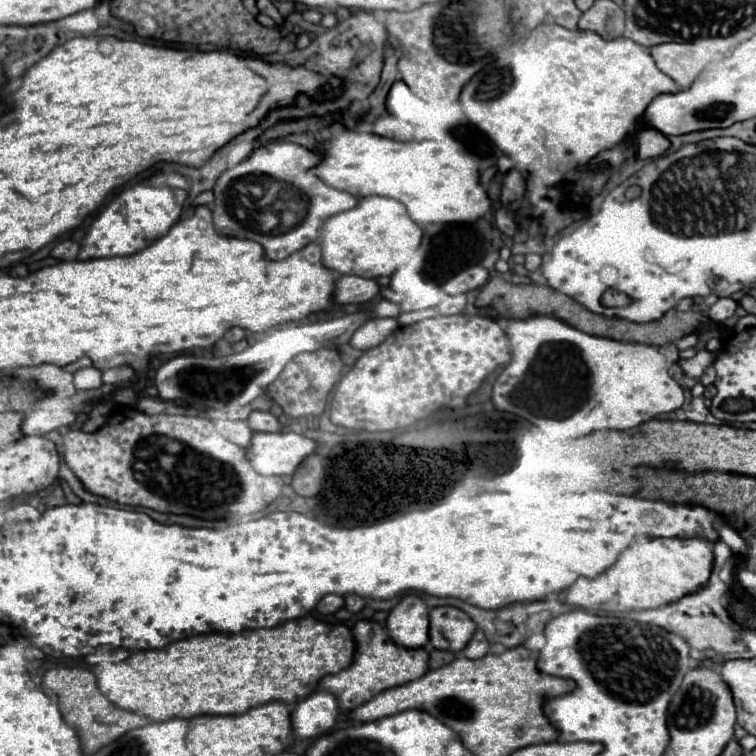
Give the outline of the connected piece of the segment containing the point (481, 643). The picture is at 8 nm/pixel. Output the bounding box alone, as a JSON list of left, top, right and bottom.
[462,629,488,659]

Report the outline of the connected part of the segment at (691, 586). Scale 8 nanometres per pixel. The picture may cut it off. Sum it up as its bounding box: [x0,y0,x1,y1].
[562,535,712,611]

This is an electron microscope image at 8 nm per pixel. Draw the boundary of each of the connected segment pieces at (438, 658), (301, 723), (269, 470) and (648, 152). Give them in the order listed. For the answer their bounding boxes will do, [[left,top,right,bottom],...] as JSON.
[[428,651,454,669],[292,691,338,739],[240,433,316,475],[636,127,670,159]]

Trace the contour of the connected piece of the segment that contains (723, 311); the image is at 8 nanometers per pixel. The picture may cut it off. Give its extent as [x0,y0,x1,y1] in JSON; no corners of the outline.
[706,297,738,323]

